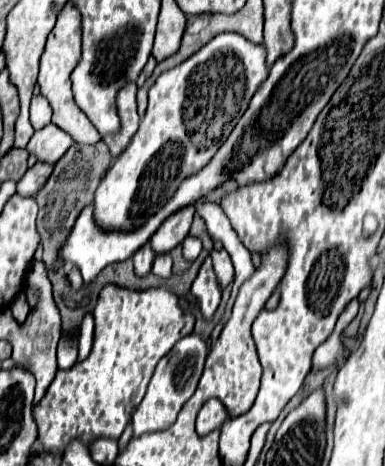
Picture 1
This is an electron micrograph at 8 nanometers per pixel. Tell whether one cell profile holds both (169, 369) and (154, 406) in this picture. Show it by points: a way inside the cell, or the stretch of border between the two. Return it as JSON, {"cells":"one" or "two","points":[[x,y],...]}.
{"cells":"one","points":[[152,406]]}

